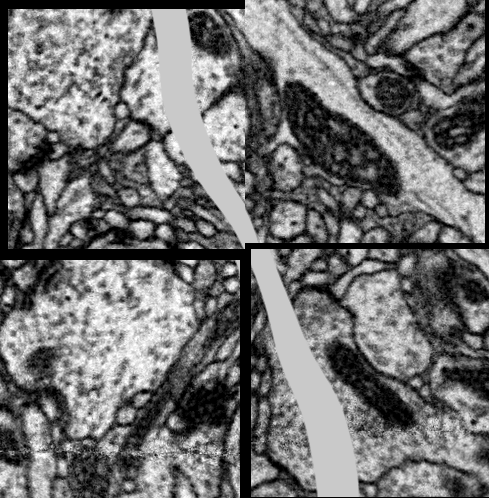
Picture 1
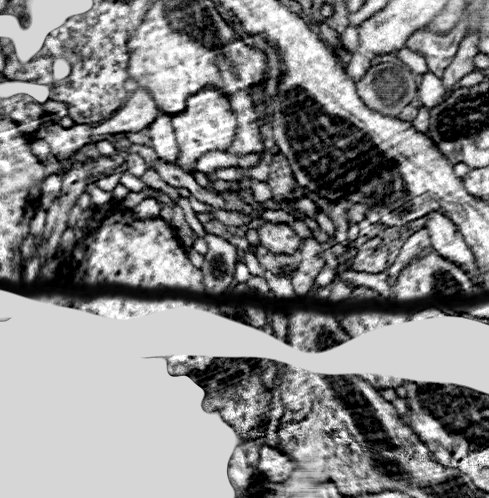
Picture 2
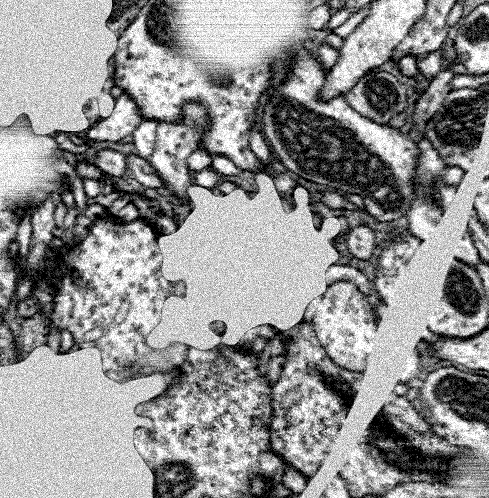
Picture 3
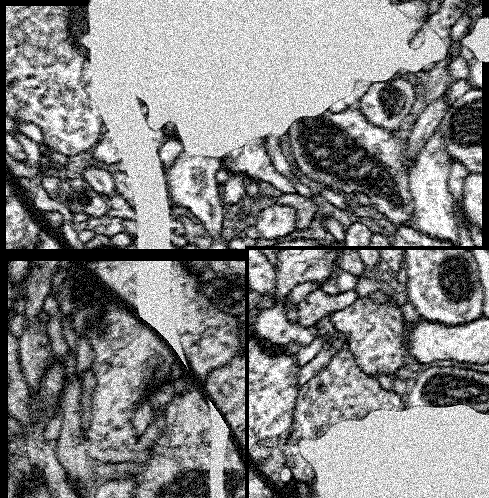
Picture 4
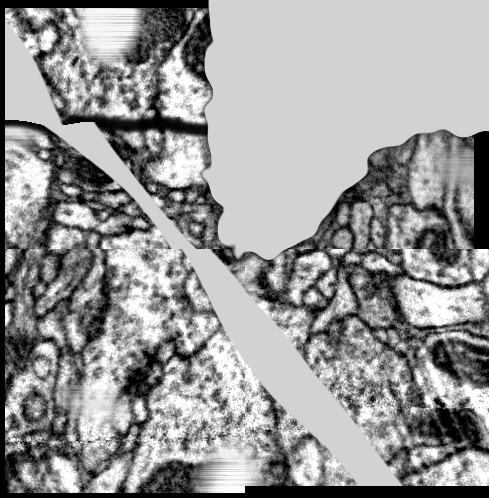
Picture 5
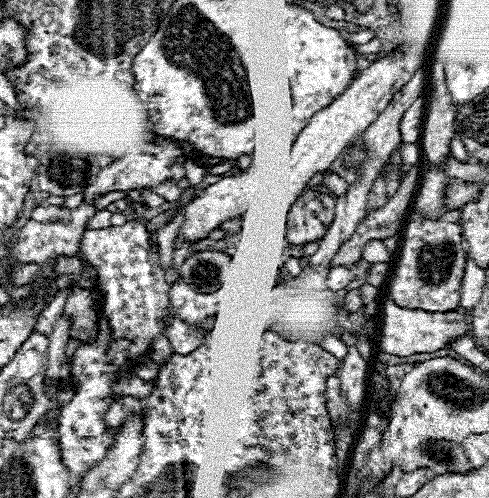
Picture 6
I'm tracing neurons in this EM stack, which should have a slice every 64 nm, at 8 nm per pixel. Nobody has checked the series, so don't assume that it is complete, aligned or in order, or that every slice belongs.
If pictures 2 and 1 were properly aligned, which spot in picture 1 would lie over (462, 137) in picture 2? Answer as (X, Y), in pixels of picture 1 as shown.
(462, 142)

